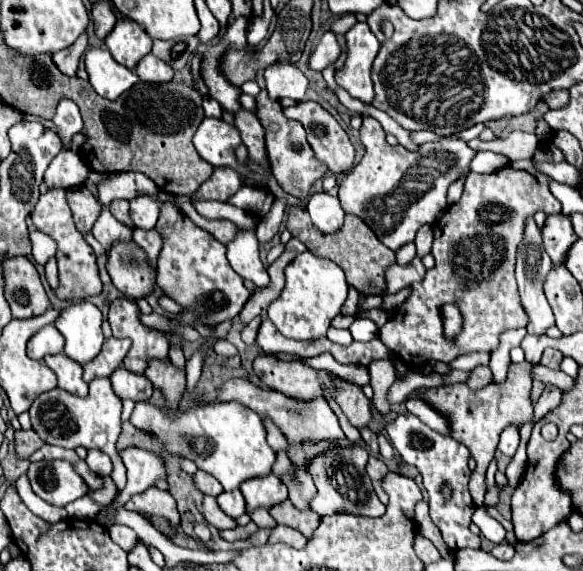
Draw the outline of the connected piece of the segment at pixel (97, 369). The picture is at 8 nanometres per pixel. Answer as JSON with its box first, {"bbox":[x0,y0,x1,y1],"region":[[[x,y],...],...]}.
{"bbox":[84,339,130,383],"region":[[[106,339],[102,345],[102,351],[84,365],[84,381],[90,383],[94,377],[110,377],[114,369],[122,367],[122,361],[130,349],[128,339]]]}

